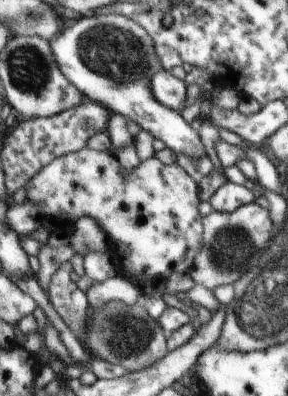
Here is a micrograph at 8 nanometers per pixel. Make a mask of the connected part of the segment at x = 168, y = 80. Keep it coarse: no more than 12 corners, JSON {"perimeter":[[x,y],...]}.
{"perimeter":[[168,71],[151,78],[151,91],[165,107],[182,111],[187,86]]}

